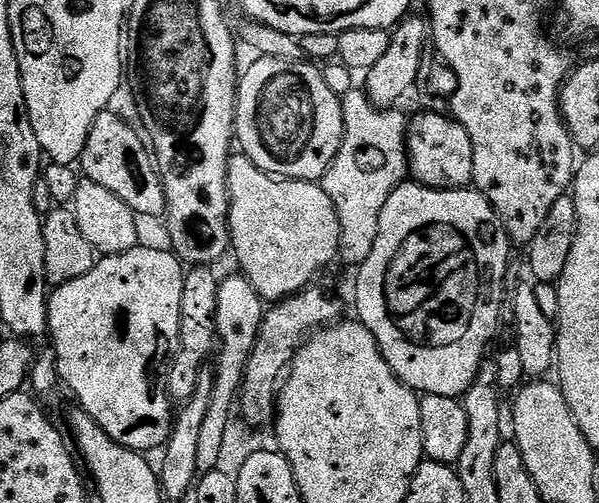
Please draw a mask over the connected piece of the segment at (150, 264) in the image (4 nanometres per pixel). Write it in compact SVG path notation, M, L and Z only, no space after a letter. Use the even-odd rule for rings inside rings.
M136 247L124 253L112 253L96 260L93 271L89 275L81 275L81 279L73 279L69 283L58 286L47 298L47 327L49 341L52 341L55 354L55 367L59 370L59 379L64 386L71 388L76 397L78 408L88 413L104 431L112 437L121 447L133 449L137 453L150 454L150 449L162 450L171 437L173 424L173 402L171 393L167 390L167 381L171 377L171 363L175 359L175 352L179 349L179 332L181 331L181 291L185 266L174 252L163 249L143 249Z

